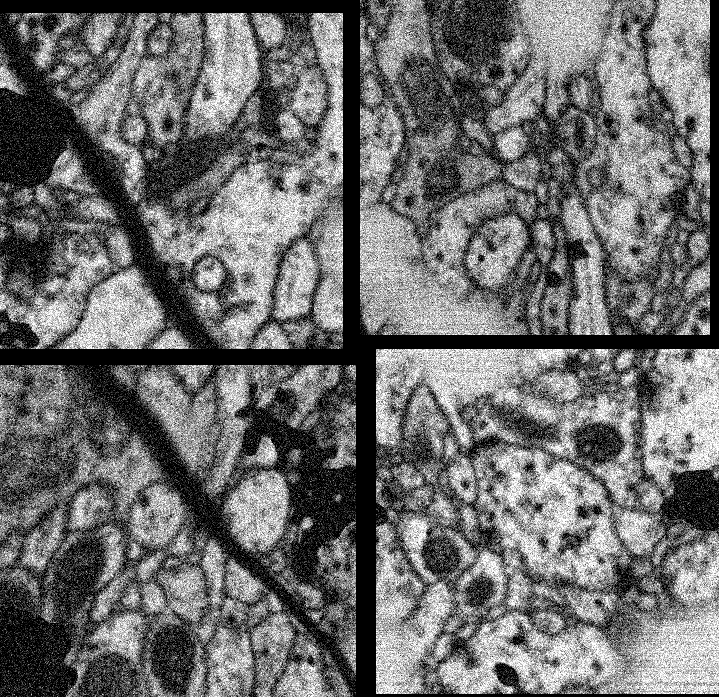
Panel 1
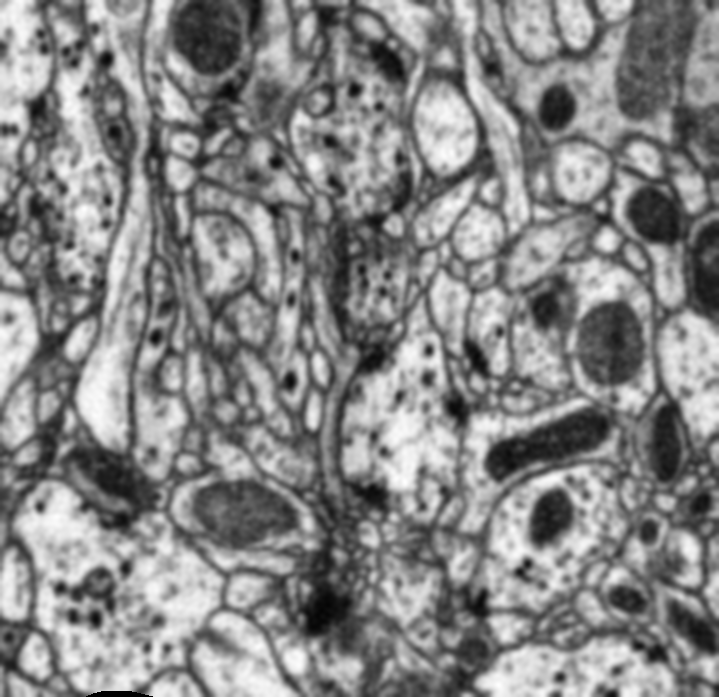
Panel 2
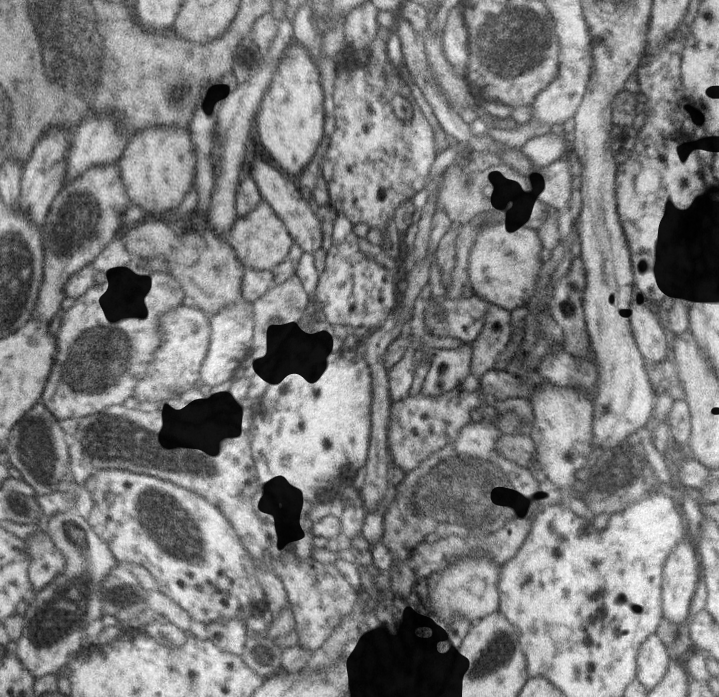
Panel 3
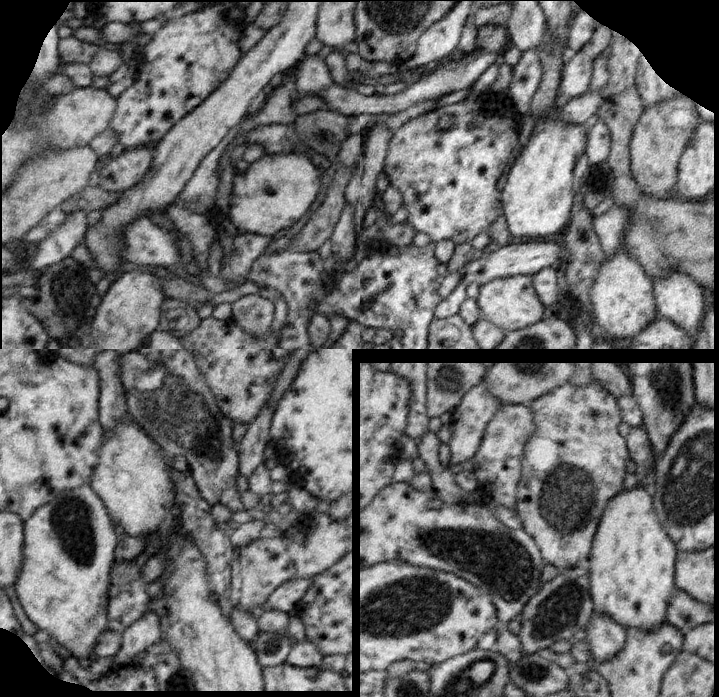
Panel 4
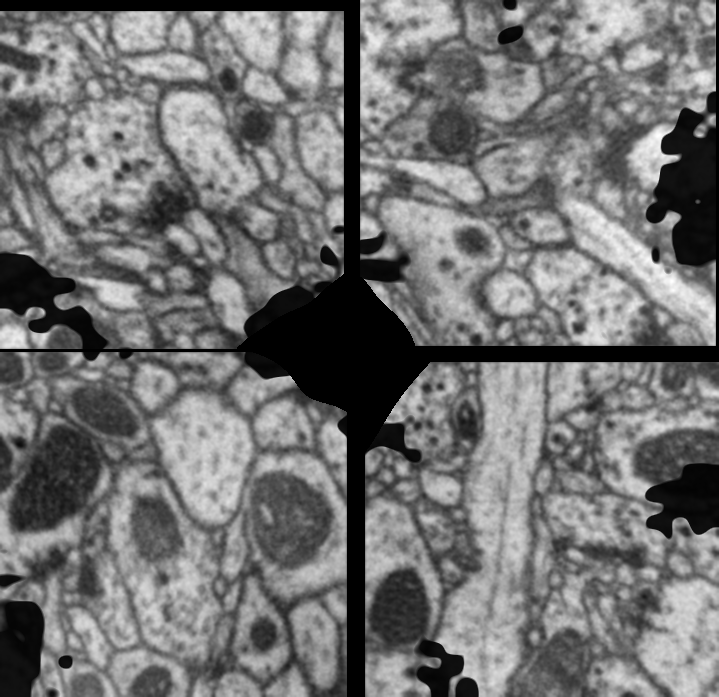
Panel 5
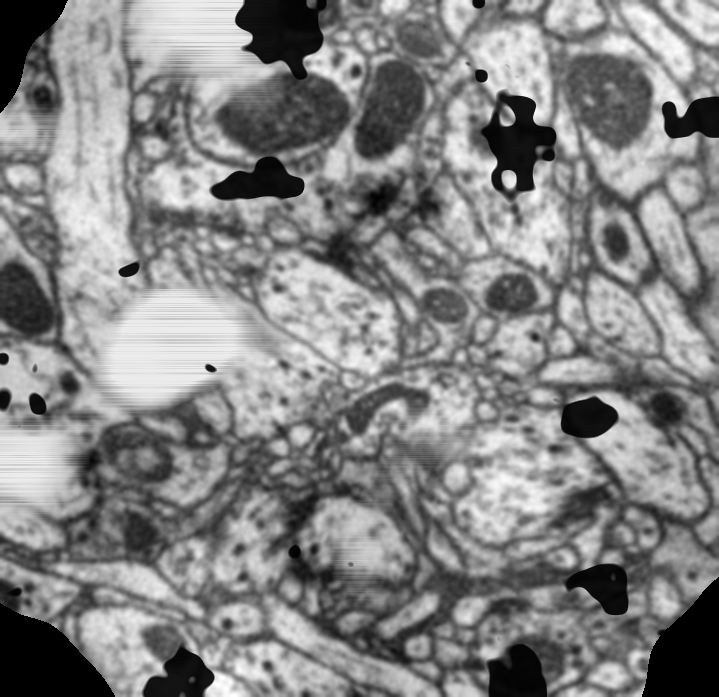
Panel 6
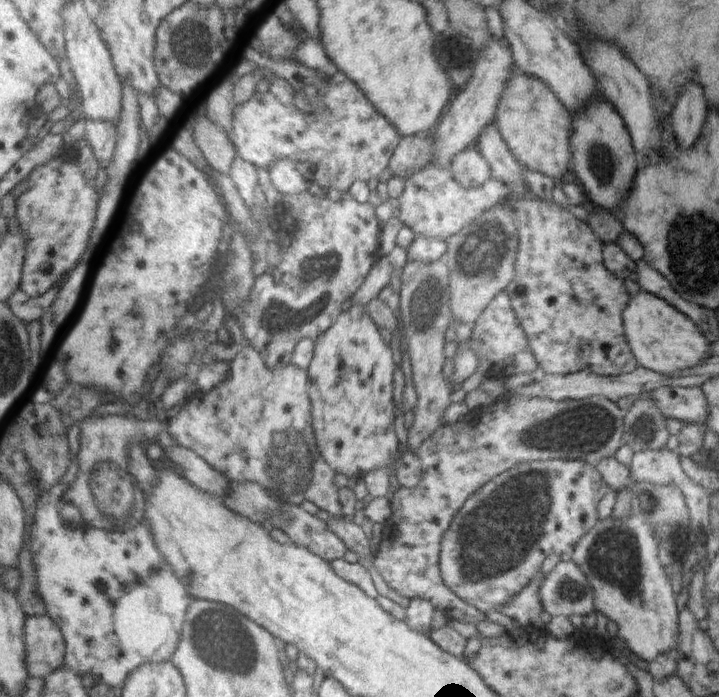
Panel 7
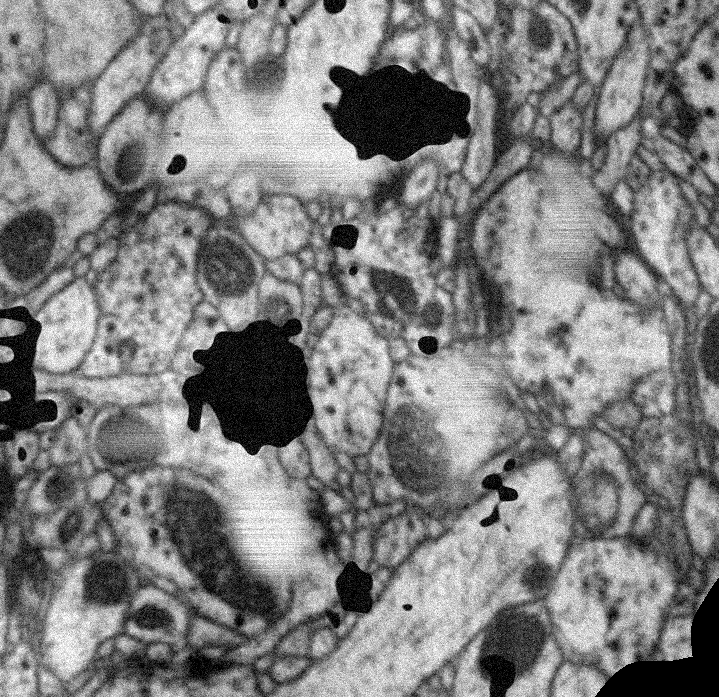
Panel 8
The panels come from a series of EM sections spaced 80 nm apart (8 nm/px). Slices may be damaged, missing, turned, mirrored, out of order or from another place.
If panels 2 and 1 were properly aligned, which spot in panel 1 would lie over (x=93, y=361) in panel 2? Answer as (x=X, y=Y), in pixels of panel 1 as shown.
(x=250, y=36)

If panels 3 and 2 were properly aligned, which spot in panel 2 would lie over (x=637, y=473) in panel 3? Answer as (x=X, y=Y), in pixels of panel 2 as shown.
(x=73, y=462)

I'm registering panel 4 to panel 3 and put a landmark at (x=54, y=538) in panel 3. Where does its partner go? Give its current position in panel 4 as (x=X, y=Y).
(x=501, y=685)

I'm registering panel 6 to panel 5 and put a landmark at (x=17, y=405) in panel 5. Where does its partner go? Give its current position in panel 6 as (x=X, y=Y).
(x=348, y=44)

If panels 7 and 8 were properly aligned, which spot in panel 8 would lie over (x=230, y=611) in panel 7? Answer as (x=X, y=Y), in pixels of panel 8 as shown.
(x=497, y=619)

